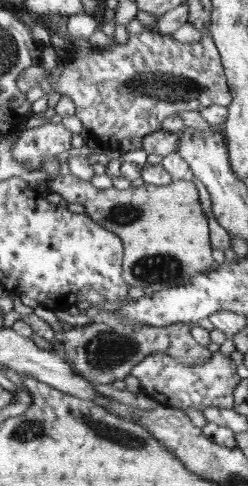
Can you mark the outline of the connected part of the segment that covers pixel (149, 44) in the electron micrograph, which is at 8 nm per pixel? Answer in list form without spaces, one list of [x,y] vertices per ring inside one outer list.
[[[155,29],[154,31],[143,31],[142,33],[132,34],[125,44],[114,44],[106,48],[93,47],[91,52],[86,54],[86,56],[77,53],[74,49],[72,53],[66,54],[66,57],[63,58],[63,60],[65,62],[65,67],[55,67],[51,71],[47,71],[44,69],[42,58],[40,58],[38,62],[29,66],[25,71],[20,73],[19,79],[17,80],[17,90],[26,95],[32,88],[34,88],[34,86],[40,86],[46,96],[48,96],[48,93],[51,93],[52,91],[56,91],[61,96],[68,96],[74,105],[76,105],[75,115],[82,123],[82,127],[90,131],[90,134],[93,135],[98,146],[104,150],[117,150],[122,154],[139,150],[141,148],[141,139],[146,135],[150,135],[161,130],[162,122],[168,116],[180,115],[180,113],[184,113],[185,111],[202,111],[204,108],[210,106],[222,106],[224,108],[228,108],[232,103],[230,88],[227,85],[227,76],[223,69],[218,49],[216,48],[215,42],[210,40],[210,38],[202,37],[200,42],[182,43],[174,40],[171,35],[160,34]]]

